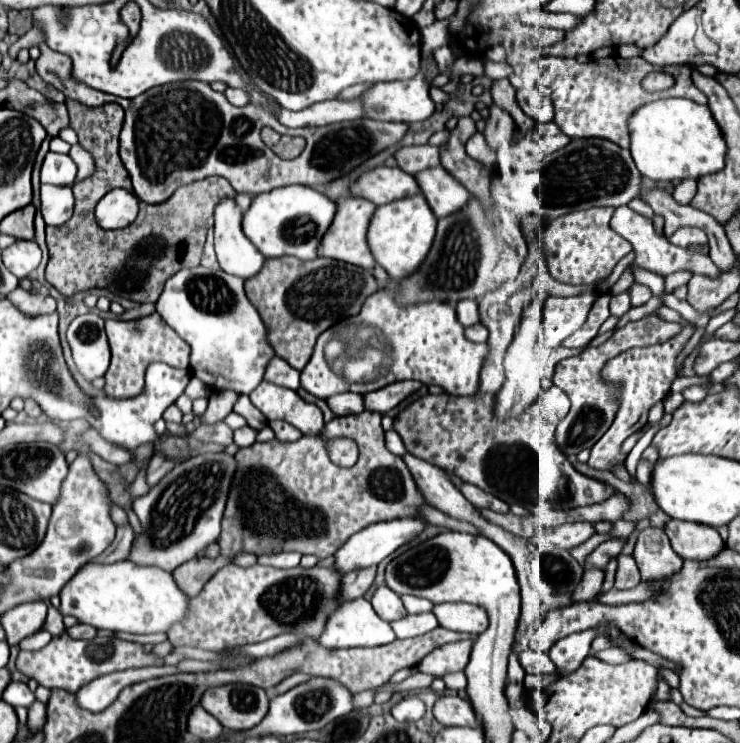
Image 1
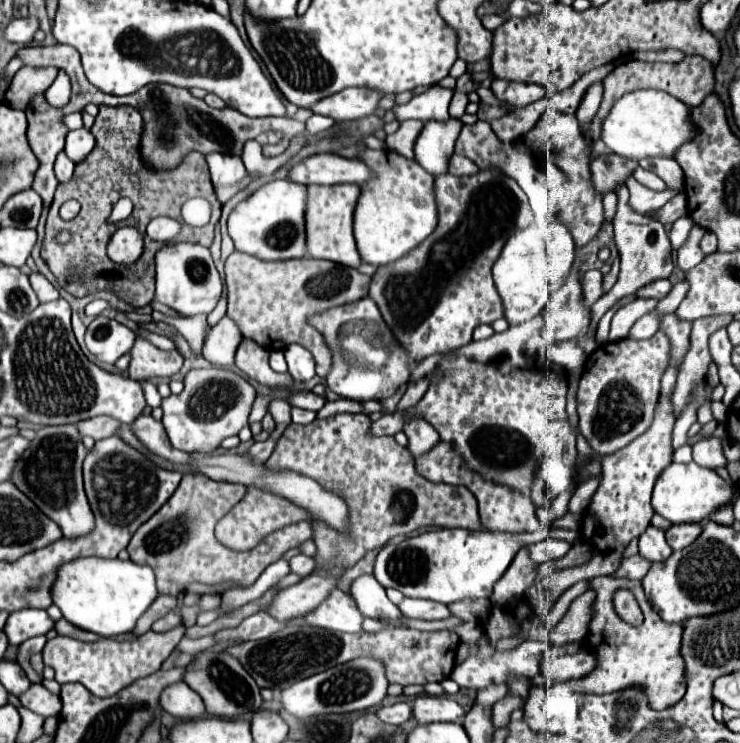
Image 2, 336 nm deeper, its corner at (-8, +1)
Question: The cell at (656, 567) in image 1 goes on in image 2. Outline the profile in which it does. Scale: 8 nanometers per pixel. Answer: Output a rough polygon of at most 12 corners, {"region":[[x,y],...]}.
{"region":[[649,525],[639,537],[639,555],[665,561],[673,549],[665,533]]}

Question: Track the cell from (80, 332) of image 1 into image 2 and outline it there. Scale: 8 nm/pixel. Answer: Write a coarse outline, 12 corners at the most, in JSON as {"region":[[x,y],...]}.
{"region":[[95,317],[87,349],[113,365],[135,333],[109,317]]}

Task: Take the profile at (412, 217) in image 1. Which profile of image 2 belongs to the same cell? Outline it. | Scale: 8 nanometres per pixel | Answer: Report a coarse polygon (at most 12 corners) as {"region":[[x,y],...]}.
{"region":[[389,149],[353,217],[361,259],[401,259],[437,225],[433,177]]}

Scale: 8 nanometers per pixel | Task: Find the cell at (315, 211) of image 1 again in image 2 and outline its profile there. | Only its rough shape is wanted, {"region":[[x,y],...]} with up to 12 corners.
{"region":[[271,181],[229,215],[237,251],[305,257],[307,187]]}

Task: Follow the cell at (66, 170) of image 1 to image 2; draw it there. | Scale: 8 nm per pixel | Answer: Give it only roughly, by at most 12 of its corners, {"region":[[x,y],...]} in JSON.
{"region":[[85,127],[67,133],[65,153],[81,163],[95,147]]}

